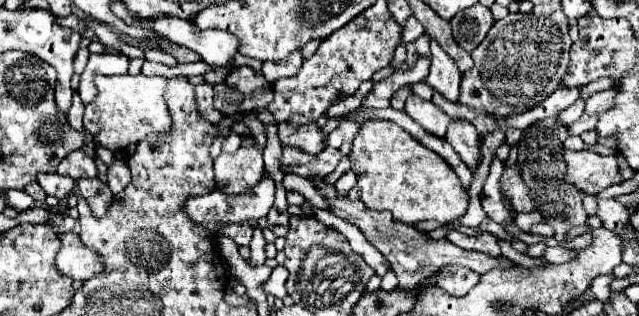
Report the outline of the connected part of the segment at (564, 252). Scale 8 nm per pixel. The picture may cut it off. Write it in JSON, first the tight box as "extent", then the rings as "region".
{"extent":[544,246,574,264],"region":[[[556,246],[556,248],[548,248],[544,258],[546,258],[548,262],[552,262],[552,264],[560,264],[560,262],[570,262],[570,258],[574,258],[574,252],[568,250],[568,248]]]}

